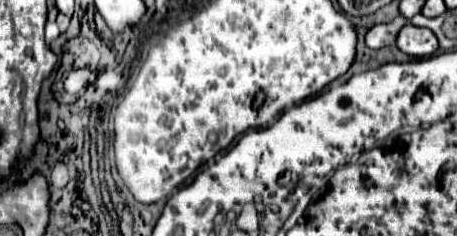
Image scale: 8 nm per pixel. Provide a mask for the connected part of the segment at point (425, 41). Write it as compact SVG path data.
M407 23L395 39L395 45L411 57L429 57L437 51L437 37L429 29L413 27Z

